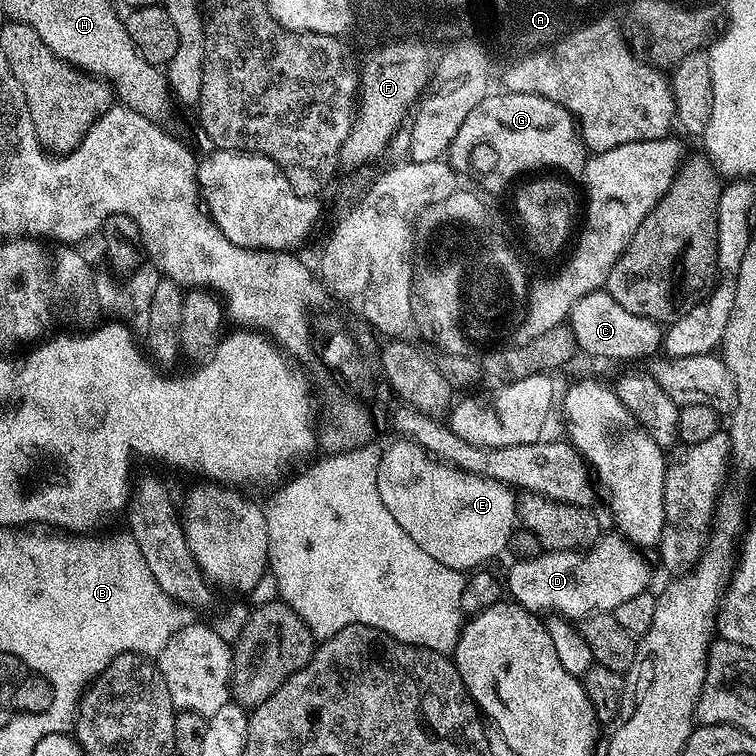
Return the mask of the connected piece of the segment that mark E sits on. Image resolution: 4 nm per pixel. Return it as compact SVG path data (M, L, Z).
M403 438L393 439L389 448L380 454L378 466L378 494L382 494L382 506L394 514L394 522L416 543L434 562L450 566L454 570L467 573L479 569L487 560L492 560L500 551L512 543L512 534L518 528L518 496L506 484L497 480L487 480L469 472L459 472L447 464L423 452L417 444Z

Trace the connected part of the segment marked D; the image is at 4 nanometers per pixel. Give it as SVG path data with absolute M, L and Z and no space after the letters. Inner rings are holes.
M605 535L598 540L583 555L579 551L574 552L550 552L545 551L543 556L530 558L529 560L516 560L513 568L506 576L506 592L515 603L520 604L527 612L545 614L552 612L557 617L569 622L580 622L589 616L595 616L597 612L615 613L622 602L634 598L634 594L642 594L649 587L648 568L636 557L637 549L622 539L619 535Z

